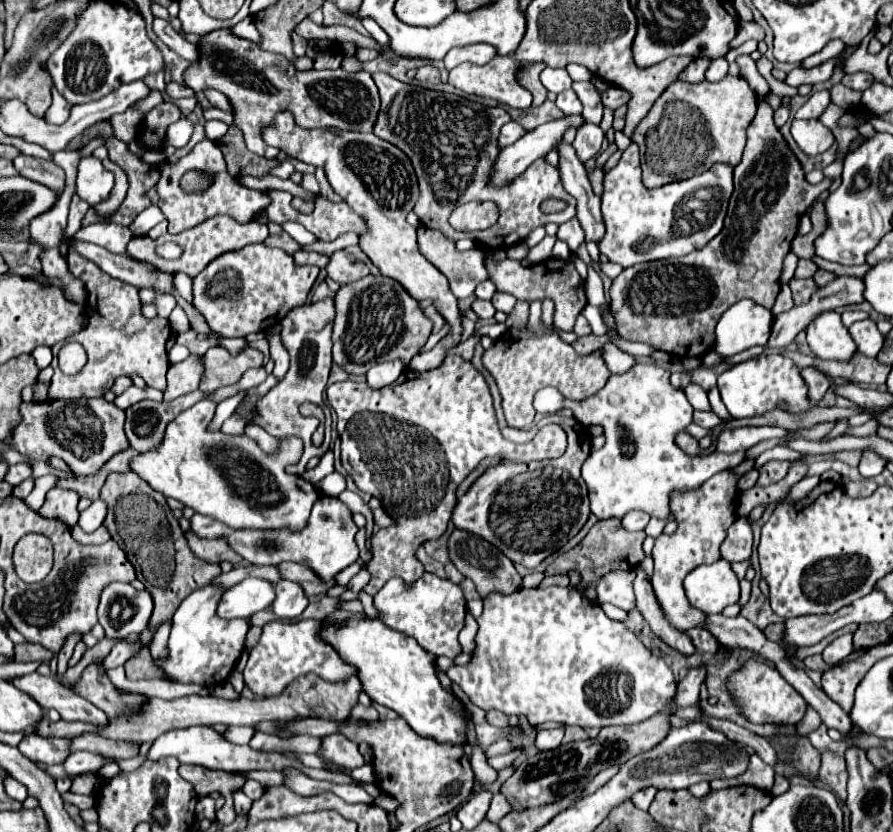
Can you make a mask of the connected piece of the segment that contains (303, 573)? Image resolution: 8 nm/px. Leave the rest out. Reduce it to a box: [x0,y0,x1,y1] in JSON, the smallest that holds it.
[278,562,336,600]

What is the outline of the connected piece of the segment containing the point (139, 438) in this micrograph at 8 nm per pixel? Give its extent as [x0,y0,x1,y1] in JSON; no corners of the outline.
[124,390,208,452]

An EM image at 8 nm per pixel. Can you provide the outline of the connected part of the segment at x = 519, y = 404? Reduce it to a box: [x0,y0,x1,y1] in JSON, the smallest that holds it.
[482,299,610,430]

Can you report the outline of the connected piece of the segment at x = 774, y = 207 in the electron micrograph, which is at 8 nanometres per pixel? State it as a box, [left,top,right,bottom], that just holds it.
[610,102,832,358]

